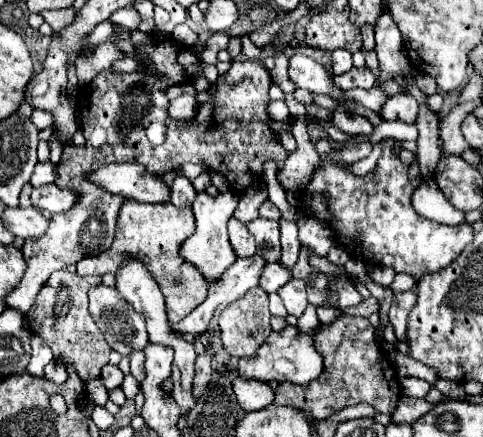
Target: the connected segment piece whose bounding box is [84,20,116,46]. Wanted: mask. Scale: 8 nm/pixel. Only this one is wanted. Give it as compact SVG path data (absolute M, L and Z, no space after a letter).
M106 20L94 28L94 32L84 40L84 44L88 46L88 44L100 44L100 42L114 42L114 38L116 38L116 33L112 24Z

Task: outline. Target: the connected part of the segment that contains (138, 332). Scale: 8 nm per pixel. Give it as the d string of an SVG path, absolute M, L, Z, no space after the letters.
M98 284L94 288L88 290L88 298L90 298L90 306L88 312L94 318L94 322L98 324L98 328L102 330L102 334L106 336L108 344L112 346L112 350L116 350L122 356L128 356L128 352L132 352L132 348L136 350L144 350L144 344L148 344L148 334L146 334L146 326L144 326L144 316L140 316L118 292L116 288L108 288L104 284Z

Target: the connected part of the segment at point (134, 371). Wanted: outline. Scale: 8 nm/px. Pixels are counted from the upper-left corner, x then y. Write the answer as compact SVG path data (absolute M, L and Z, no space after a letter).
M132 352L130 354L130 374L138 382L144 380L144 354L142 352Z

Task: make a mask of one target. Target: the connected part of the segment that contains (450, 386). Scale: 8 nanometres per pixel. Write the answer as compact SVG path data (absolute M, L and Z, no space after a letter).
M438 379L434 386L444 395L453 400L464 401L465 391L463 386L459 382L450 380Z

